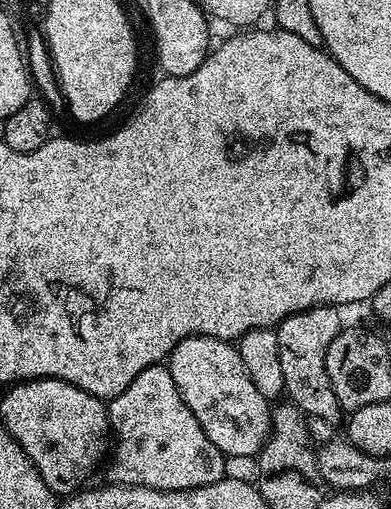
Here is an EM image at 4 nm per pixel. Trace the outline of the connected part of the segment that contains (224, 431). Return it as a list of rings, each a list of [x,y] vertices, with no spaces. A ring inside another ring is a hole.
[[[191,334],[172,350],[166,359],[170,376],[178,384],[178,392],[194,412],[202,432],[210,436],[210,444],[229,459],[248,458],[260,453],[272,428],[272,412],[269,399],[254,388],[246,364],[242,364],[239,349],[232,342],[211,338],[205,334]]]

